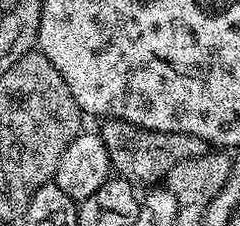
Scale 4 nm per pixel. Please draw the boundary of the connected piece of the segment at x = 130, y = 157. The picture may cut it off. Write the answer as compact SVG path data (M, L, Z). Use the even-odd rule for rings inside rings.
M127 121L101 122L100 136L104 148L108 150L111 170L121 180L130 182L135 187L154 187L159 184L176 167L176 163L184 163L188 159L196 159L208 151L207 143L196 135L183 133L161 133L151 129L139 129L137 125Z

